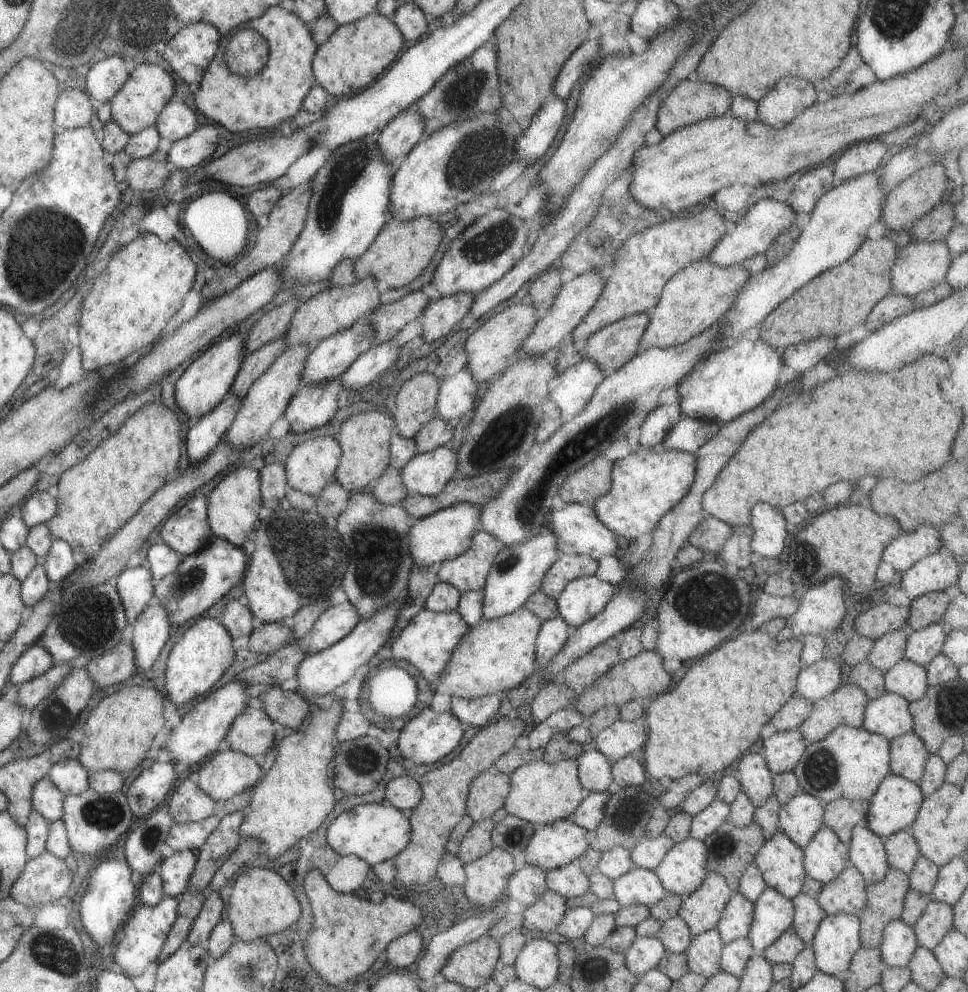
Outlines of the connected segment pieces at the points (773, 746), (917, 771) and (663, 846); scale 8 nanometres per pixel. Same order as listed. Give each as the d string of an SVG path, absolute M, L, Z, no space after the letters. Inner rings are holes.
M797 729L776 732L761 742L761 754L774 775L792 771L804 753L806 742Z
M911 731L888 741L889 770L907 780L918 782L928 756L923 741Z
M663 834L655 838L643 836L640 841L630 848L630 859L635 867L653 870L665 853L673 846L673 841Z

